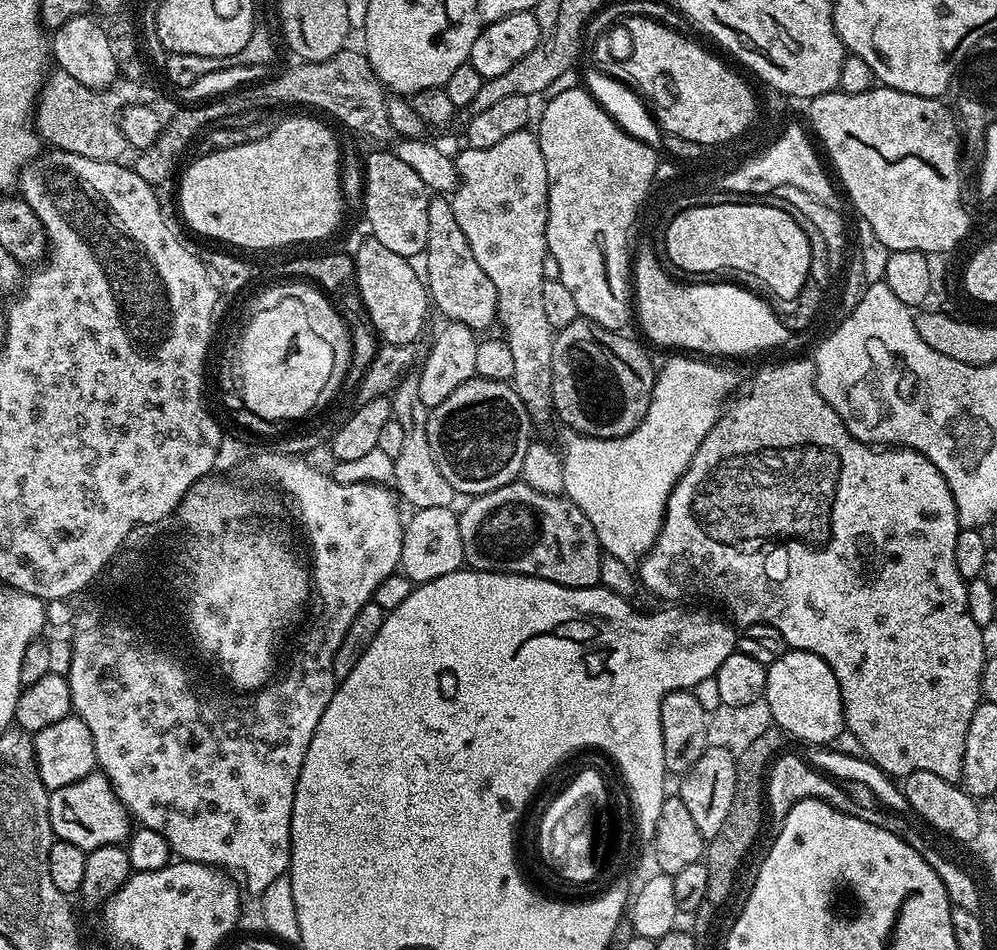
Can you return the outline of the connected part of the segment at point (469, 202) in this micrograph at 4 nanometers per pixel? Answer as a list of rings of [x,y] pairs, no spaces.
[[[529,129],[515,131],[502,138],[495,146],[484,148],[465,147],[455,157],[459,185],[451,195],[452,209],[458,226],[466,234],[467,242],[474,251],[474,258],[496,288],[497,323],[506,333],[504,338],[513,351],[514,374],[510,381],[515,392],[523,400],[529,419],[535,427],[546,425],[554,409],[552,407],[553,386],[553,342],[555,331],[547,321],[543,309],[542,261],[547,255],[548,239],[548,175],[545,158],[542,156],[539,137]]]

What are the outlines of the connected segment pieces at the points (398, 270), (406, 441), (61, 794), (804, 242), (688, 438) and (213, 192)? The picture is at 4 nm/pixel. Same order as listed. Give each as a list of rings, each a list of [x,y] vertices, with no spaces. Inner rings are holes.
[[[365,238],[354,249],[356,264],[356,291],[372,330],[384,344],[416,344],[424,332],[430,309],[429,289],[425,277],[418,271],[411,259],[394,254],[382,242]]]
[[[407,373],[398,380],[391,393],[392,417],[402,427],[402,447],[398,454],[393,457],[394,474],[393,485],[397,488],[397,495],[411,505],[413,509],[425,509],[431,506],[451,507],[456,499],[456,493],[450,482],[446,481],[434,462],[433,451],[430,449],[428,432],[429,408],[422,401],[419,393],[419,375]]]
[[[94,770],[86,778],[74,782],[70,786],[51,789],[50,822],[52,823],[52,834],[55,839],[74,842],[74,846],[85,850],[110,846],[111,844],[123,845],[134,828],[128,807],[118,799],[116,793],[112,791],[112,783],[99,770]]]
[[[733,202],[728,204],[719,204],[718,206],[698,206],[697,208],[686,209],[670,222],[669,228],[666,230],[666,240],[664,252],[666,253],[667,263],[673,264],[676,268],[681,268],[684,272],[724,272],[729,268],[732,272],[745,272],[748,276],[753,276],[760,284],[765,284],[774,295],[780,300],[788,300],[794,302],[798,298],[798,294],[803,286],[810,279],[810,242],[808,241],[808,233],[788,212],[783,212],[780,208],[771,208],[768,204],[758,204],[762,202]]]
[[[688,354],[669,356],[672,357],[665,362],[664,369],[659,369],[656,385],[652,388],[650,406],[634,431],[613,440],[568,434],[564,440],[564,450],[562,449],[564,492],[568,499],[576,503],[578,510],[582,510],[586,518],[590,518],[590,526],[594,526],[594,534],[598,534],[601,549],[607,555],[631,566],[639,565],[647,557],[648,551],[656,545],[660,528],[664,524],[668,495],[690,466],[708,431],[720,419],[726,401],[737,391],[736,376],[730,369],[711,368],[707,359],[693,358]]]
[[[292,116],[289,120],[284,120],[281,124],[278,122],[272,124],[272,129],[270,130],[270,134],[266,134],[266,138],[258,138],[254,142],[246,142],[242,146],[230,146],[226,150],[216,150],[208,156],[201,156],[199,158],[193,159],[193,164],[189,166],[188,169],[183,172],[179,177],[180,180],[180,212],[184,215],[184,220],[189,224],[190,227],[193,228],[196,232],[201,232],[204,236],[209,236],[212,240],[221,240],[224,243],[224,246],[230,246],[226,244],[237,244],[240,248],[280,248],[283,244],[304,244],[307,240],[324,240],[328,235],[331,234],[332,231],[335,230],[336,227],[340,224],[340,215],[343,214],[344,210],[346,211],[346,203],[344,201],[343,190],[340,187],[340,176],[342,173],[342,161],[340,162],[340,144],[336,141],[336,136],[331,132],[330,129],[327,128],[326,125],[323,124],[320,120],[315,120],[312,116]]]

